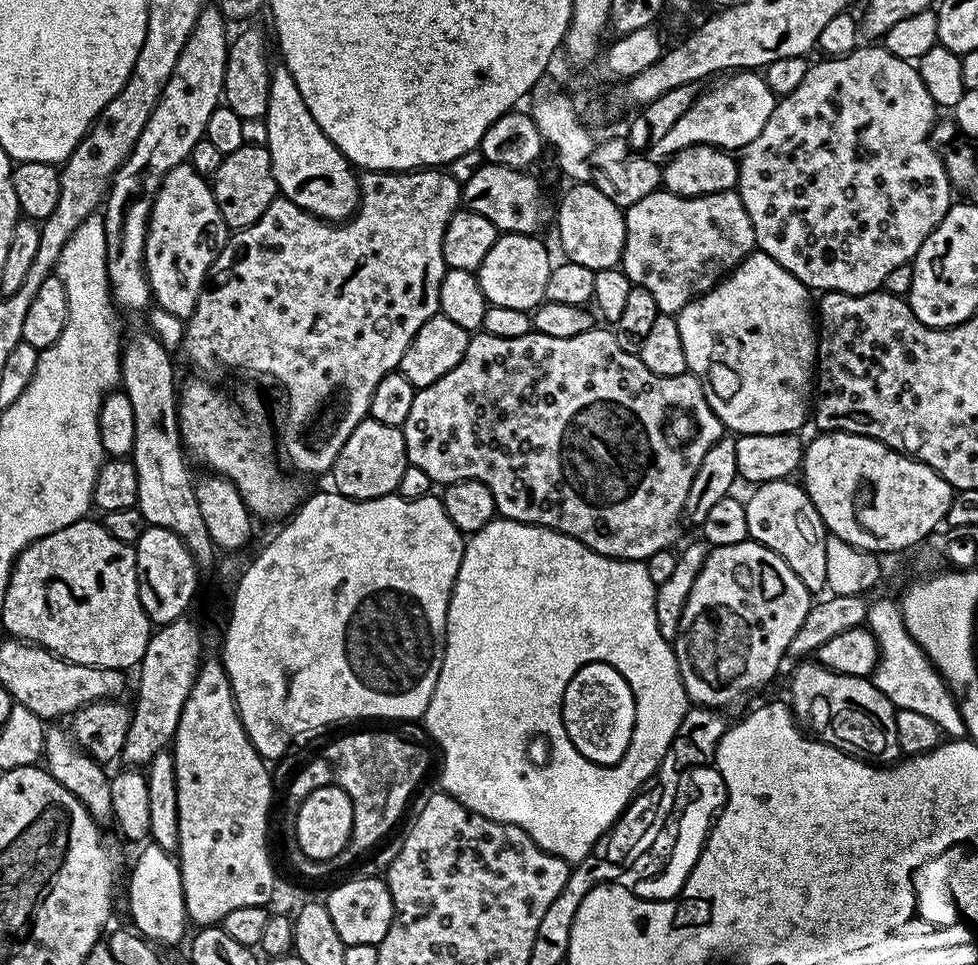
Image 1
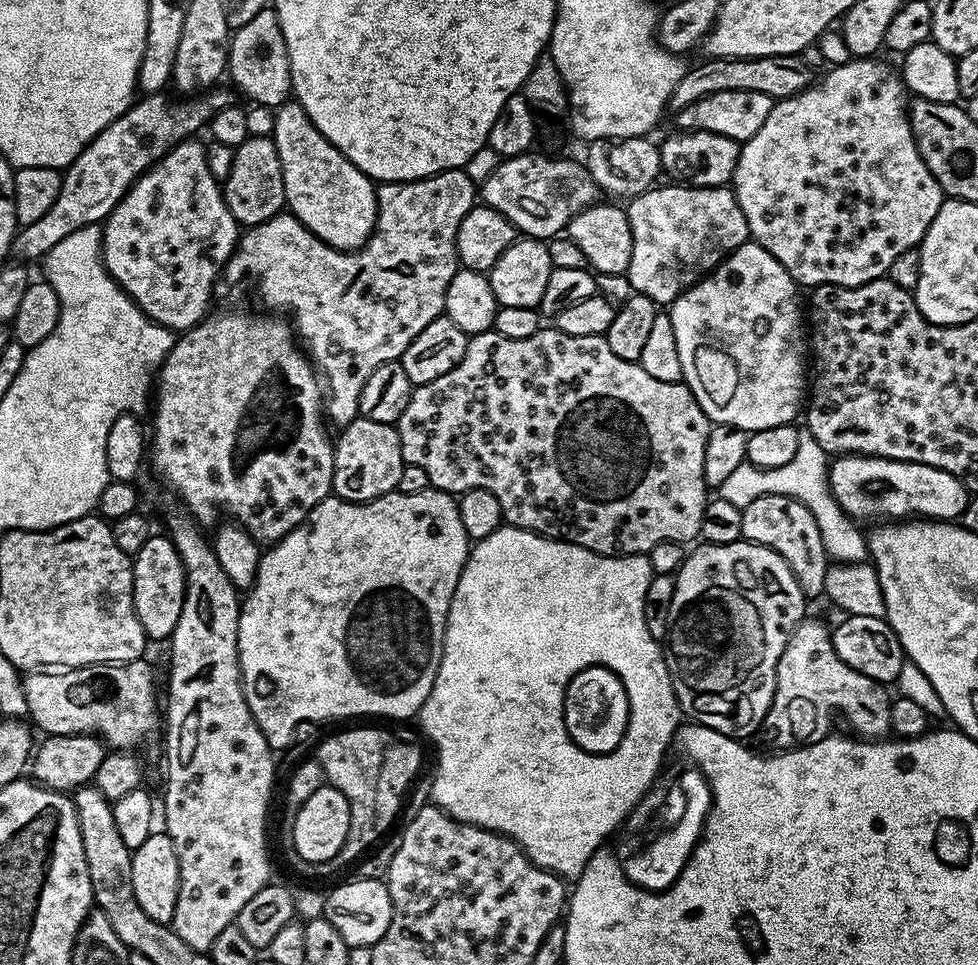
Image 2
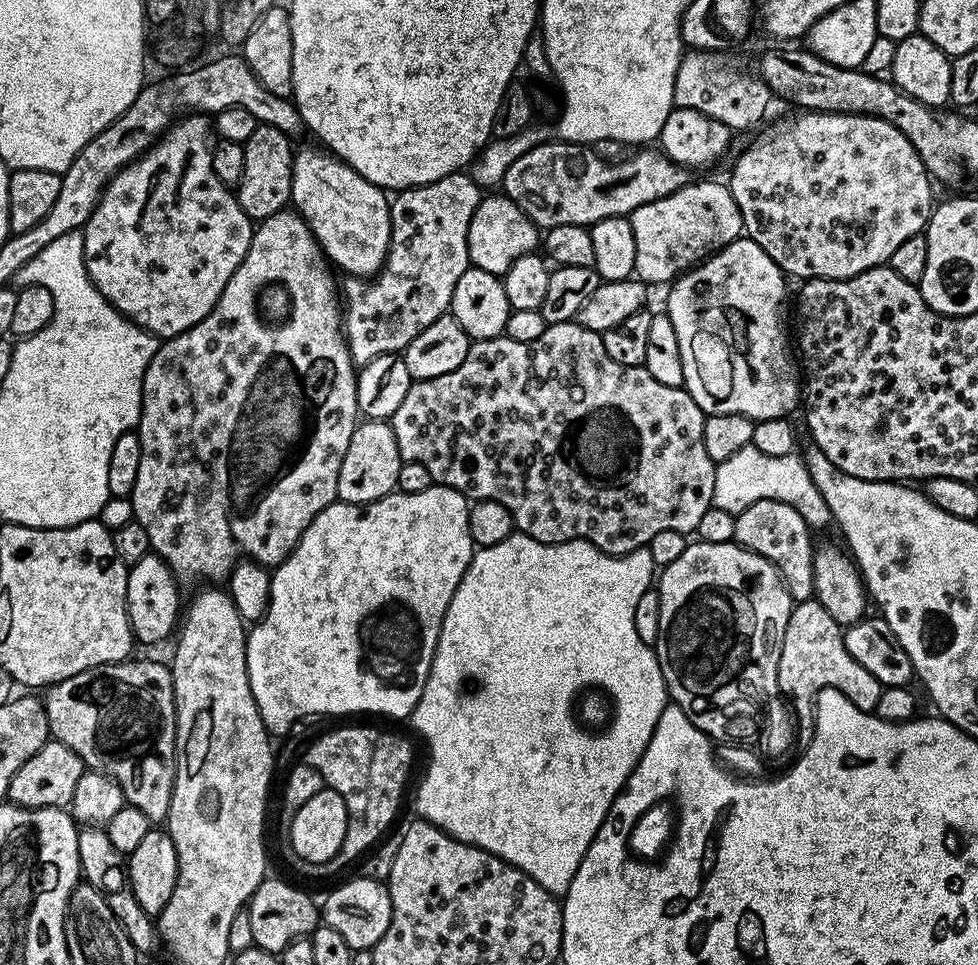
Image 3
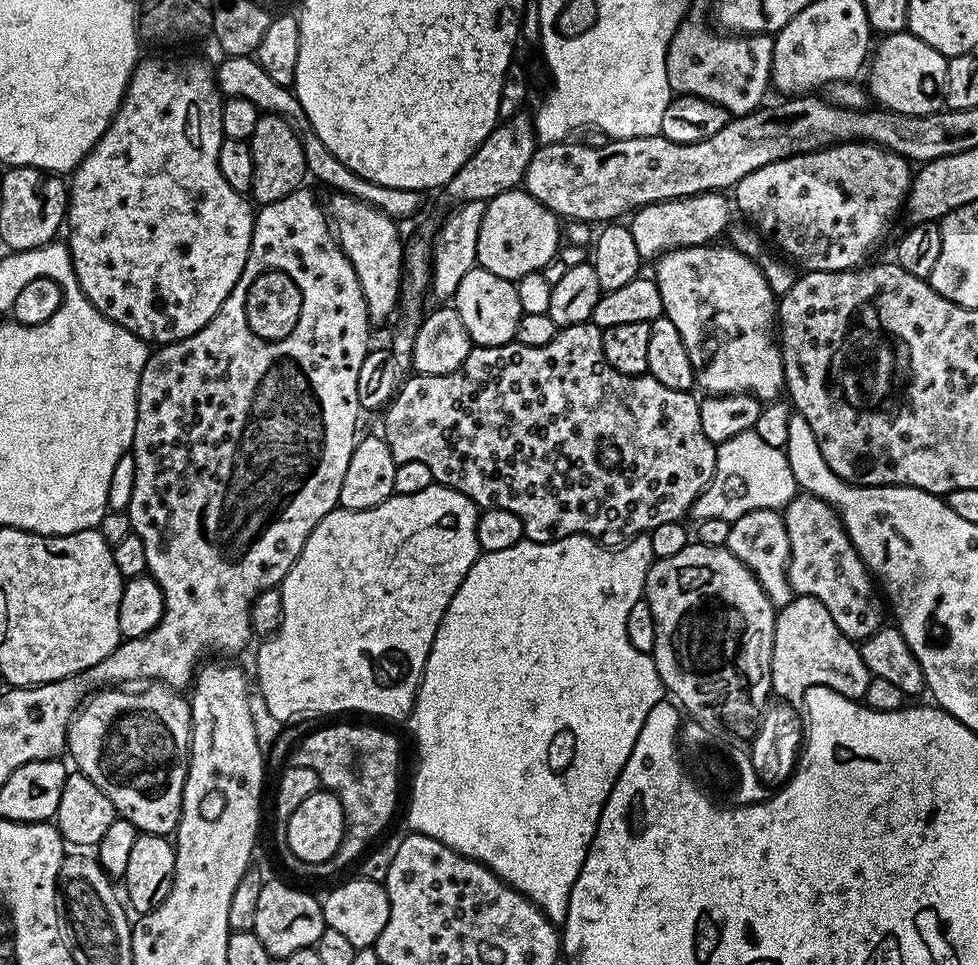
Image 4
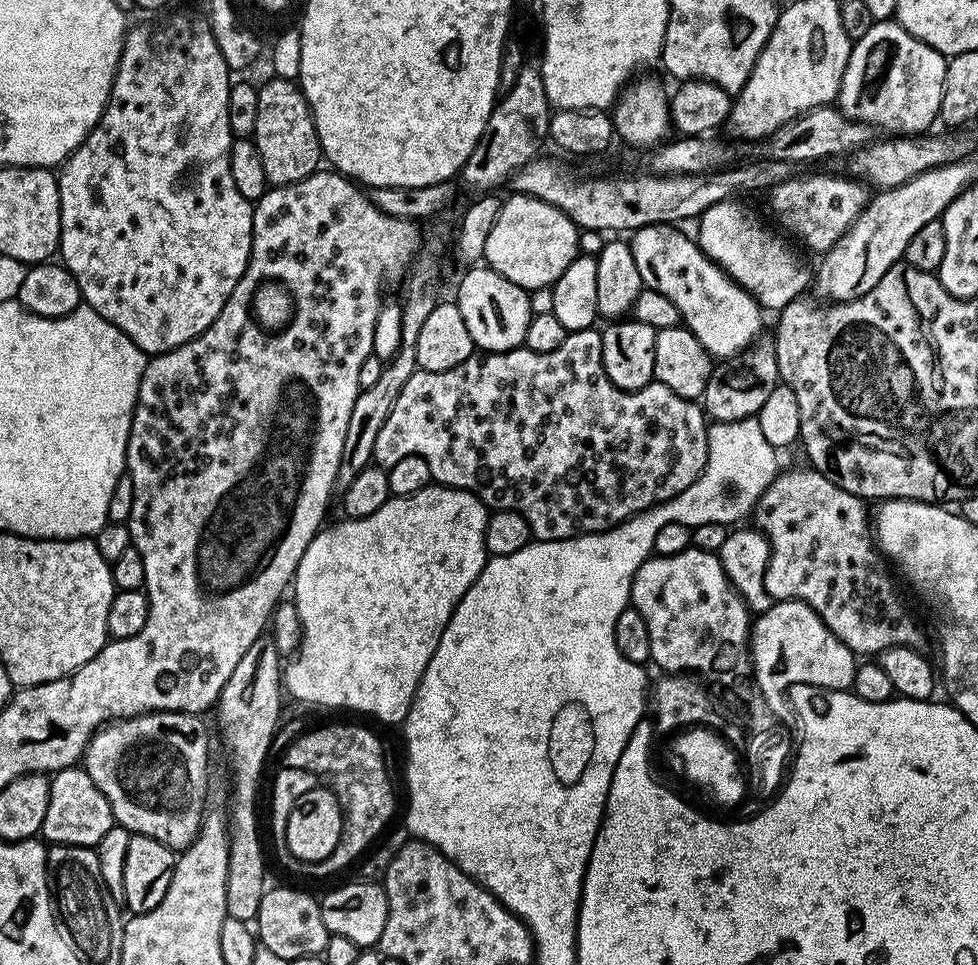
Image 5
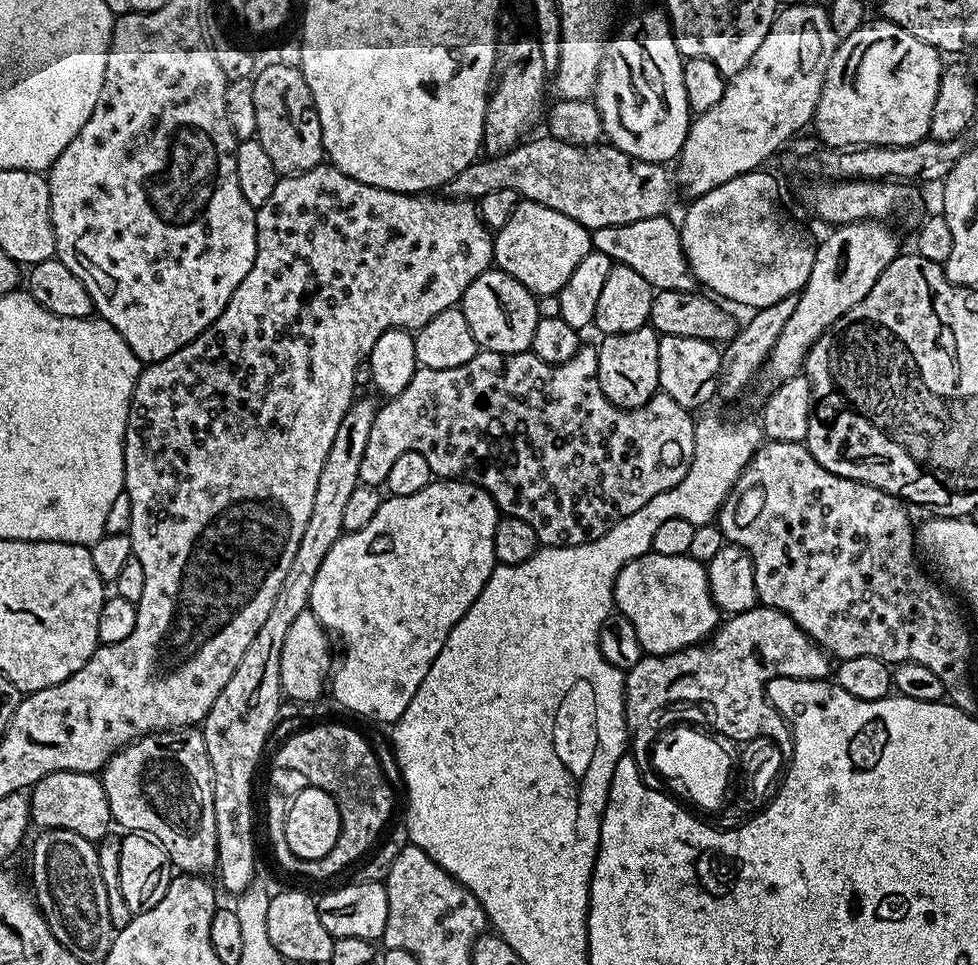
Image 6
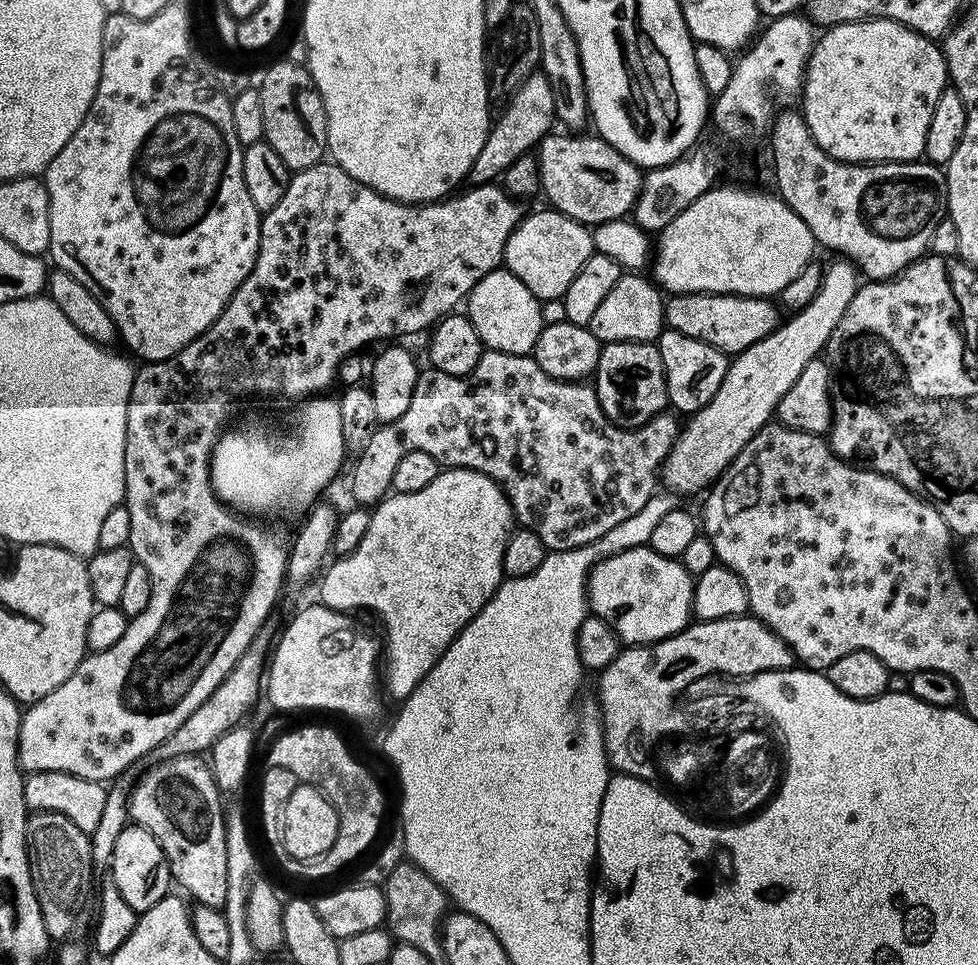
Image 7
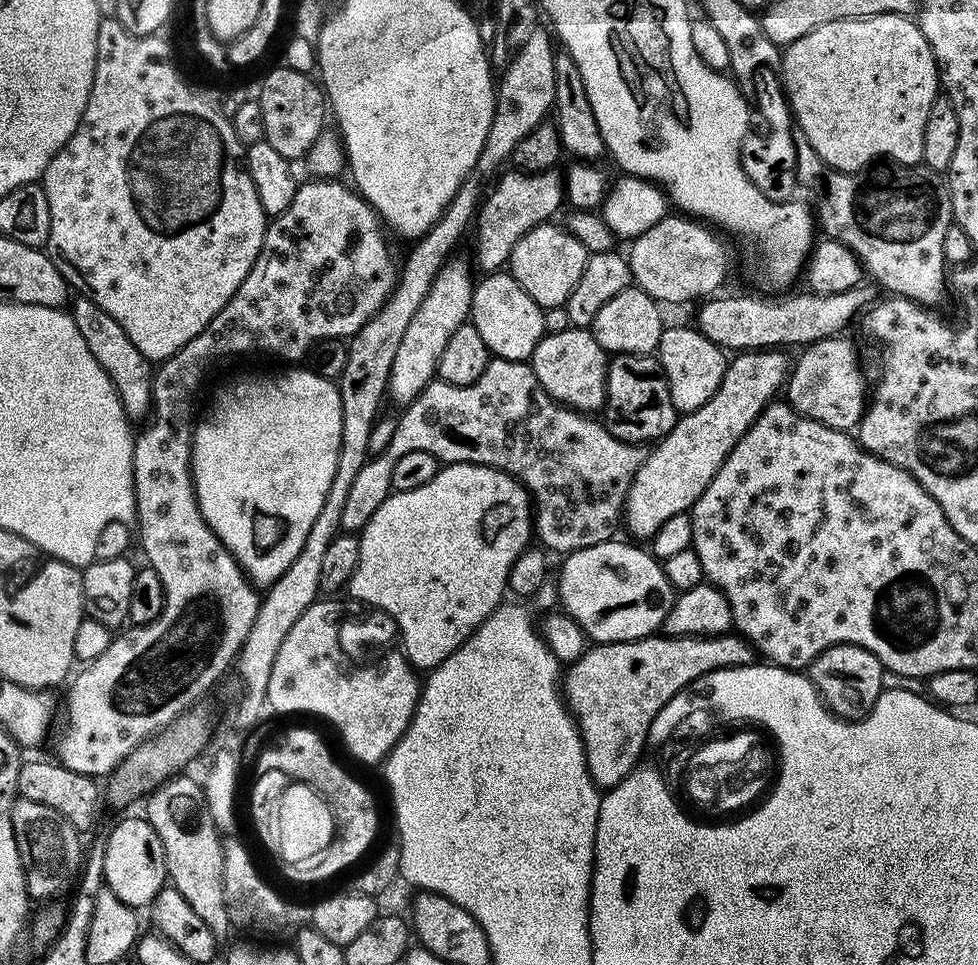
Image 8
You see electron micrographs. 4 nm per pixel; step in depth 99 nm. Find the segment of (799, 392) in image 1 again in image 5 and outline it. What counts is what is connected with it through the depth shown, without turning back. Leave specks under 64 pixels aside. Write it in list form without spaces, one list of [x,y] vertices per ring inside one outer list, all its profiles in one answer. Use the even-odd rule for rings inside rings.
[[[651,224],[645,228],[637,228],[631,233],[630,243],[634,254],[634,266],[638,266],[638,274],[642,274],[644,287],[658,290],[658,294],[666,294],[670,302],[674,302],[676,311],[680,313],[683,327],[689,328],[698,338],[709,356],[727,358],[743,352],[761,335],[760,315],[762,309],[756,299],[742,286],[738,286],[719,266],[700,249],[691,235],[679,232],[679,227],[671,224]]]

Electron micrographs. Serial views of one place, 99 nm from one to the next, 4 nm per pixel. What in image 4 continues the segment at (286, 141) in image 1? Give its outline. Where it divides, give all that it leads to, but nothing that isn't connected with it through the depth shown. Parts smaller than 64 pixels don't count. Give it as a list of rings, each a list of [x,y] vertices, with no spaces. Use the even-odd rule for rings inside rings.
[[[336,194],[333,197],[326,204],[326,212],[334,221],[334,235],[340,248],[346,254],[350,266],[354,266],[354,274],[358,274],[358,282],[366,298],[369,321],[384,320],[392,311],[397,311],[400,277],[404,275],[405,241],[400,240],[397,221],[353,196]]]

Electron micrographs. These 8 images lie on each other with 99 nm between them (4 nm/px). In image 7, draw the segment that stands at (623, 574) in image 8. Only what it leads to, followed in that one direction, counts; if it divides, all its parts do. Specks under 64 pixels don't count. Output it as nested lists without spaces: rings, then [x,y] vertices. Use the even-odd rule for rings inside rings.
[[[650,547],[627,548],[605,556],[588,573],[586,591],[591,615],[611,628],[625,645],[653,644],[684,631],[693,619],[692,589],[694,578],[680,565],[679,559],[663,556]]]

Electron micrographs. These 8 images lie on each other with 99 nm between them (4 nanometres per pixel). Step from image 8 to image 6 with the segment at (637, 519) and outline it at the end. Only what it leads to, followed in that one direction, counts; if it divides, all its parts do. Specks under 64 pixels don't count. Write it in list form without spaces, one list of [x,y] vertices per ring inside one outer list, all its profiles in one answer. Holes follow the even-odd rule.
[[[860,220],[857,224],[842,224],[831,229],[832,232],[824,241],[816,244],[814,270],[810,270],[810,278],[798,295],[800,301],[790,314],[790,322],[782,326],[782,334],[774,342],[768,355],[768,361],[762,369],[763,379],[775,386],[786,382],[792,376],[801,375],[804,359],[808,351],[818,342],[818,338],[846,310],[858,306],[866,294],[870,294],[870,286],[878,282],[882,270],[890,266],[890,262],[898,254],[896,236],[888,229],[889,225],[874,220]]]

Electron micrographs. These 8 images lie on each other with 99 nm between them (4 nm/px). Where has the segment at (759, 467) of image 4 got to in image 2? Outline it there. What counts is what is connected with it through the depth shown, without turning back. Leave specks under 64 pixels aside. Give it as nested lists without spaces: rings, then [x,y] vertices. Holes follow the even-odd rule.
[[[801,430],[798,434],[798,451],[794,453],[794,458],[790,458],[790,462],[786,462],[786,466],[759,468],[746,462],[738,466],[738,470],[733,470],[726,477],[726,482],[718,486],[718,496],[730,502],[730,506],[738,506],[741,510],[763,496],[789,496],[792,500],[802,502],[802,506],[814,514],[814,522],[818,522],[822,546],[829,561],[841,560],[844,563],[833,563],[826,570],[823,595],[829,596],[841,608],[841,613],[849,616],[884,616],[884,595],[876,569],[868,562],[856,564],[859,560],[869,559],[868,539],[863,531],[860,533],[861,525],[844,512],[834,498],[828,481],[829,467],[829,453],[818,446],[810,433]]]

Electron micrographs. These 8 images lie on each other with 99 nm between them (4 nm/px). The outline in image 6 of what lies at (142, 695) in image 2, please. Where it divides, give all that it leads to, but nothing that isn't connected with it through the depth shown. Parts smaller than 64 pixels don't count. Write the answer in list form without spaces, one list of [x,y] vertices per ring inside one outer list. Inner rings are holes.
[[[199,727],[174,728],[171,732],[154,732],[146,736],[141,736],[138,740],[133,740],[119,752],[115,752],[108,763],[102,769],[102,779],[106,798],[110,802],[112,819],[117,825],[121,824],[128,832],[142,832],[145,836],[151,836],[157,844],[164,847],[164,853],[172,861],[173,869],[179,870],[184,874],[204,874],[215,869],[216,866],[216,827],[214,826],[214,790],[212,789],[212,767],[210,758],[206,754],[206,742],[204,741],[203,731]]]

